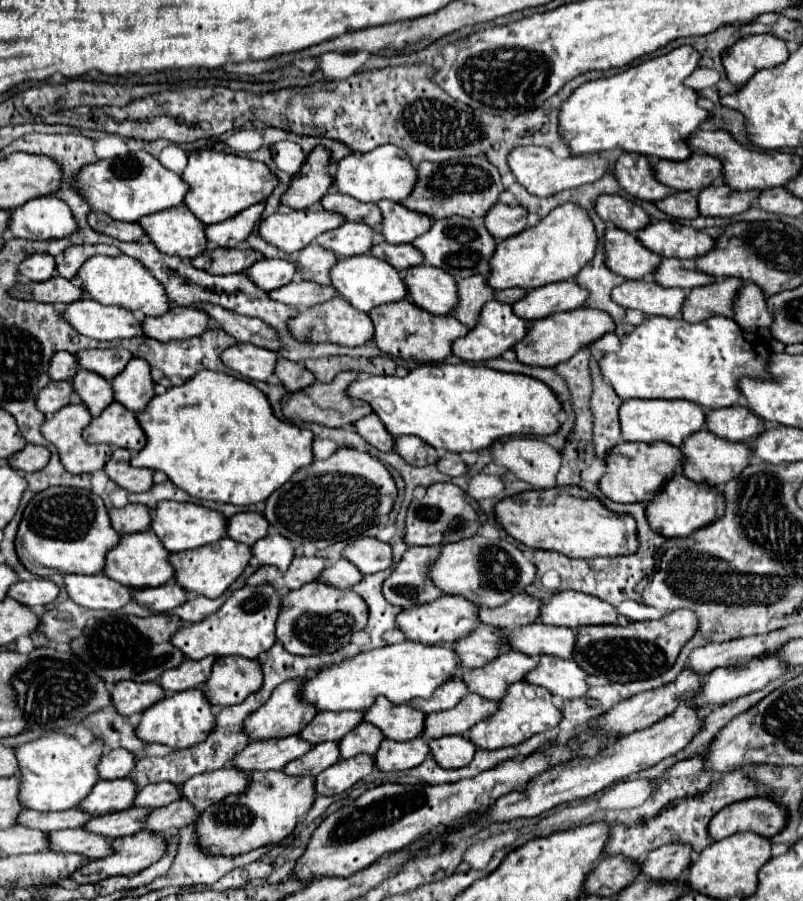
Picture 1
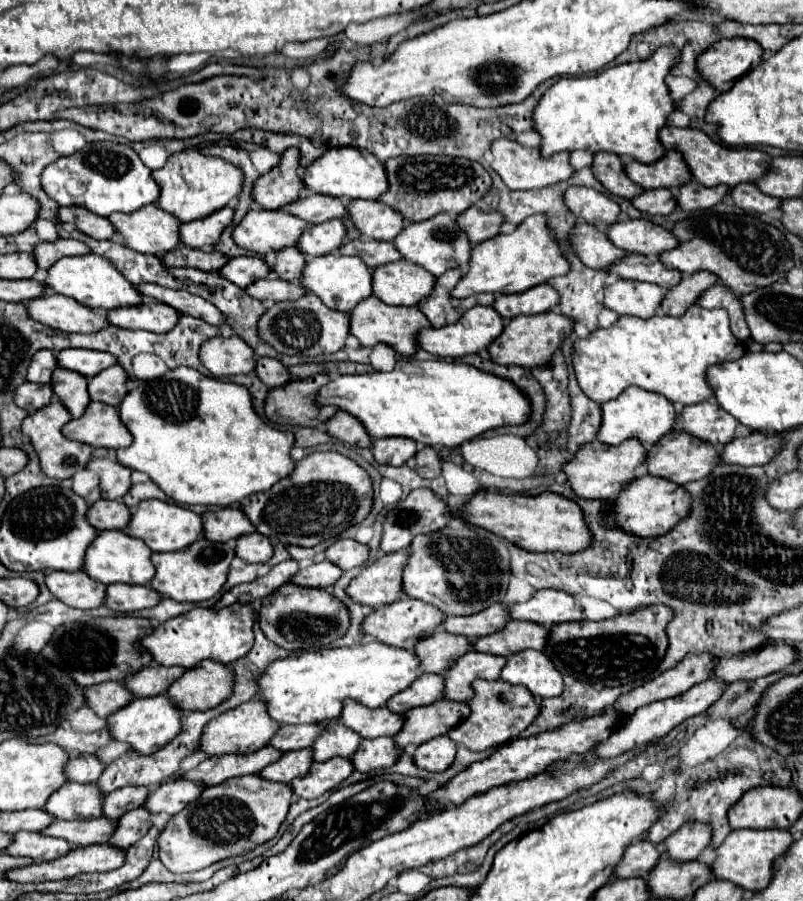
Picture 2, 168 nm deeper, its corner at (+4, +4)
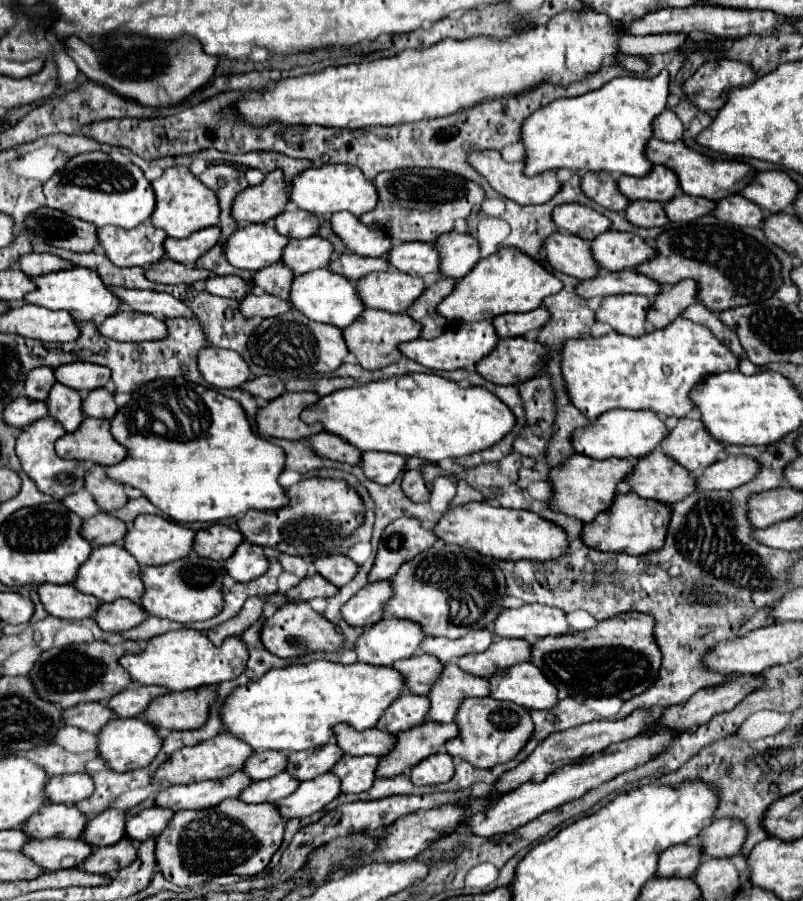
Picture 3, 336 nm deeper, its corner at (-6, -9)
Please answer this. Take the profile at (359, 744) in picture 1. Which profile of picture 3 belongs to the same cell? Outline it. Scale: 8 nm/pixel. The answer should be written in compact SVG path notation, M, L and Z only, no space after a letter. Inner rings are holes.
M328 743L324 747L312 749L312 751L298 751L298 753L288 753L288 767L286 771L292 773L300 781L314 779L318 775L324 775L332 771L332 767L340 761L344 751L336 747L336 743Z

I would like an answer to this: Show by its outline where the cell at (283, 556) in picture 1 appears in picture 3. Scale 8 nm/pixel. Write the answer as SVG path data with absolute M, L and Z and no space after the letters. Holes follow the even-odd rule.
M248 541L240 543L236 553L224 563L228 575L232 575L236 581L252 581L258 579L268 571L268 557L264 555L264 549L260 545L252 545Z

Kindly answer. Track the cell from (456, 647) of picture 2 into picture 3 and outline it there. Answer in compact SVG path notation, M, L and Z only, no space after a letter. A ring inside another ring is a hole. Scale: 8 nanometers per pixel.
M418 653L410 659L394 663L394 667L406 677L408 691L416 695L428 695L428 689L432 687L436 677L440 677L444 663L440 663L440 659L436 659L434 655Z

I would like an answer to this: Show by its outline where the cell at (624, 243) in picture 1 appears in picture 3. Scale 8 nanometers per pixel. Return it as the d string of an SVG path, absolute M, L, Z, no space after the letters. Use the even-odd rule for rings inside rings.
M572 233L550 235L544 243L544 249L548 263L566 275L588 281L600 273L596 259L592 259L590 243Z

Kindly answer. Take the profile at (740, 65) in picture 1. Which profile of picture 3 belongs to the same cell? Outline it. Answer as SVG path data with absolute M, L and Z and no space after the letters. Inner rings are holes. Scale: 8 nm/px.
M718 57L706 61L686 83L686 97L704 111L720 109L728 101L728 91L732 87L744 87L754 81L754 69L748 63Z

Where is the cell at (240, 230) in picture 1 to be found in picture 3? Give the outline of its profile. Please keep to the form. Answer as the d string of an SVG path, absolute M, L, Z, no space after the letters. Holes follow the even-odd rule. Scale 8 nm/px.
M206 227L204 231L196 231L196 235L184 237L184 239L172 239L168 237L164 241L166 257L184 263L194 265L206 251L210 251L220 239L220 227Z

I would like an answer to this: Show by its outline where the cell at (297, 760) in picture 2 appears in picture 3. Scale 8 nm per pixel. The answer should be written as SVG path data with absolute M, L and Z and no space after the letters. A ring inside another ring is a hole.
M282 771L276 777L252 783L248 789L242 791L240 799L246 803L278 803L280 799L292 795L292 791L296 791L298 785L298 779L292 779L288 771Z

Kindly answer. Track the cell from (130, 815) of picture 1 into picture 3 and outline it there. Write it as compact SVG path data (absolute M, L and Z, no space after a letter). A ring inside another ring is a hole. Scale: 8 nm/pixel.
M32 839L24 845L22 853L32 857L46 871L58 871L68 867L80 867L88 855L92 855L94 847L84 839Z

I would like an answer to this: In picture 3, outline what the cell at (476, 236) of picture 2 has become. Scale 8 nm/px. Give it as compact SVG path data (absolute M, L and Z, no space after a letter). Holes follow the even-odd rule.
M450 231L436 241L440 253L440 269L444 277L460 279L480 261L480 243L470 233Z

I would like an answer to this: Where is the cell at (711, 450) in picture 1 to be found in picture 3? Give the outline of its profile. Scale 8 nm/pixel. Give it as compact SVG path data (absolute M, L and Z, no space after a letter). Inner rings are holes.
M652 451L636 463L628 483L640 497L672 505L696 491L696 487L692 487L692 479L696 477L686 471L686 467L680 467L680 463L676 463L670 455Z

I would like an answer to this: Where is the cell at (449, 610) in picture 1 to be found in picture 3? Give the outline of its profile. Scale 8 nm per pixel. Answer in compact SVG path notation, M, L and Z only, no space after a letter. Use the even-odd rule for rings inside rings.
M388 619L374 623L356 641L358 661L370 665L394 665L400 659L408 659L418 653L418 645L426 639L424 631L416 623L404 623L404 619Z

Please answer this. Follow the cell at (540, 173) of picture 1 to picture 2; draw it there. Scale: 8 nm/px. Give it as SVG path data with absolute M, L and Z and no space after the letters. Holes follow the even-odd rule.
M498 138L490 144L490 152L492 152L492 162L490 166L498 172L498 176L502 178L502 182L510 188L510 190L534 190L534 188L544 188L544 186L552 186L558 184L562 180L568 180L574 174L574 168L570 166L568 160L568 152L562 154L552 154L550 158L542 158L538 154L538 148L524 148L514 140L508 138Z

